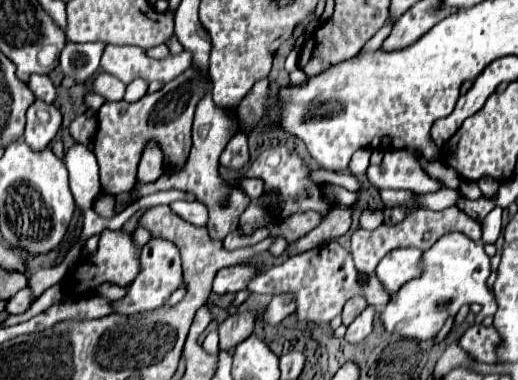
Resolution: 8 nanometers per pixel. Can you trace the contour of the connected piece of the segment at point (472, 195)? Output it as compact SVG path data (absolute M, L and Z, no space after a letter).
M463 180L459 190L466 199L480 199L480 197L484 197L477 182L474 181Z

